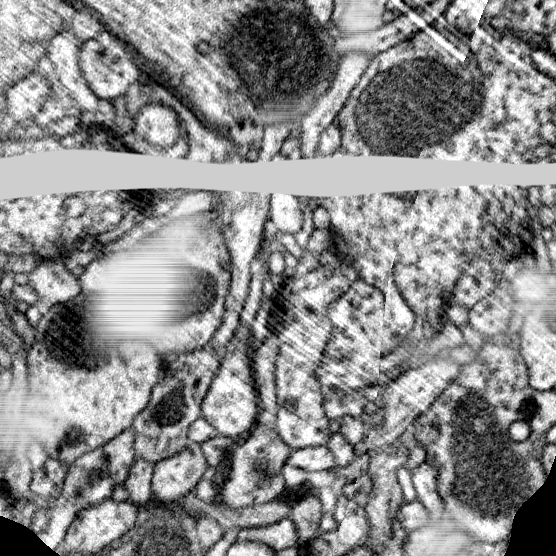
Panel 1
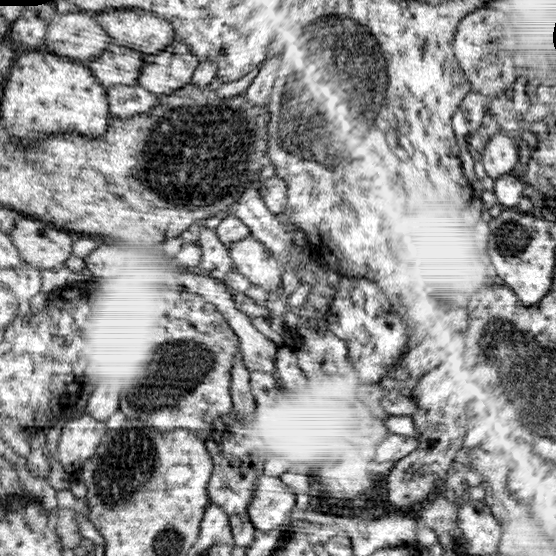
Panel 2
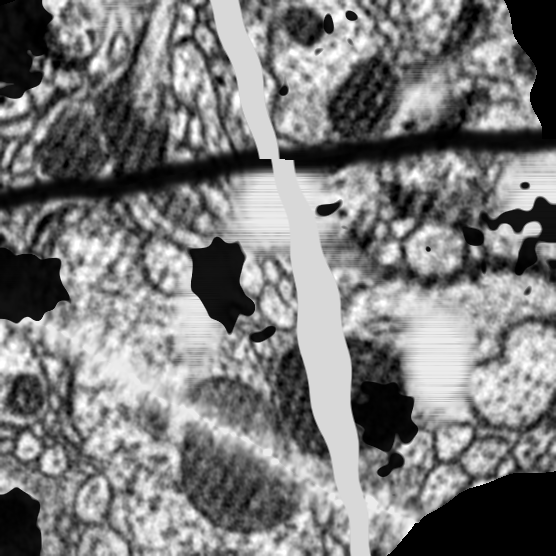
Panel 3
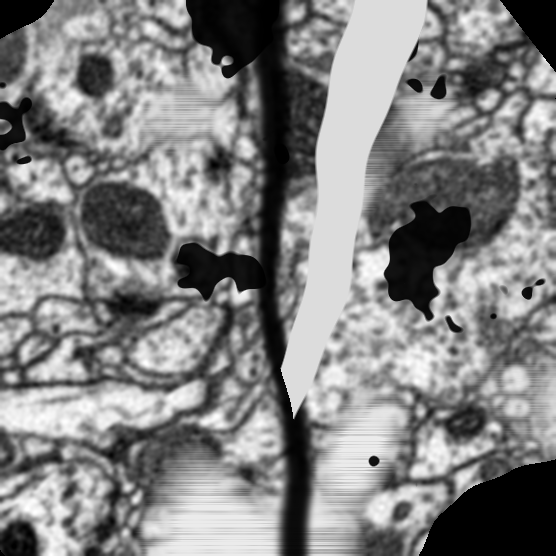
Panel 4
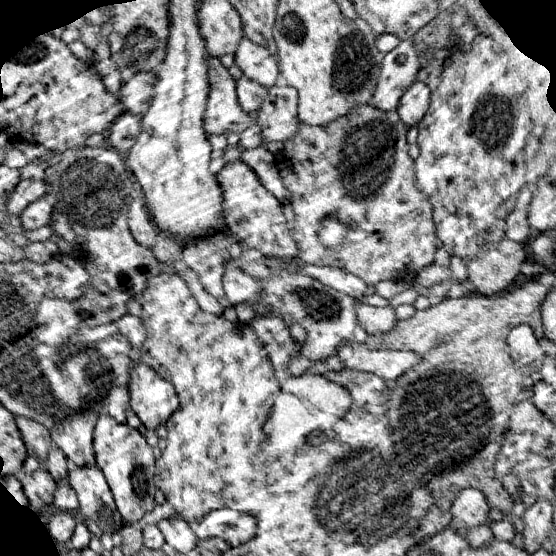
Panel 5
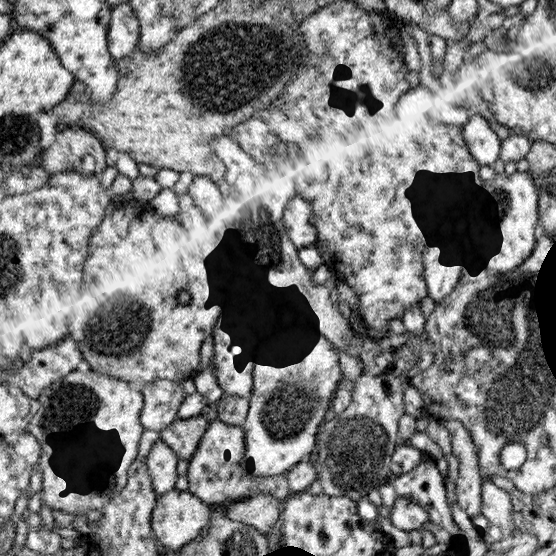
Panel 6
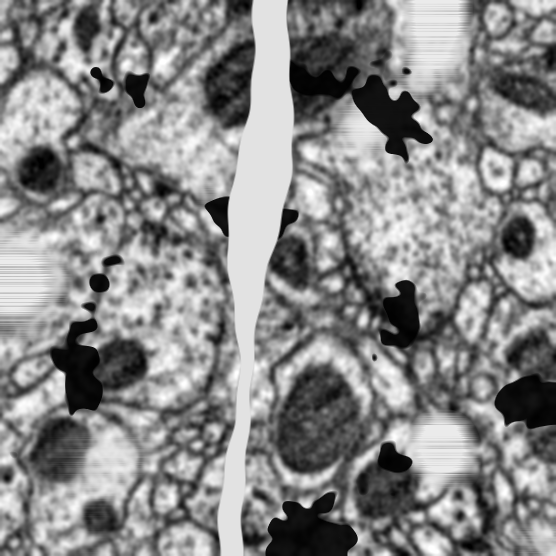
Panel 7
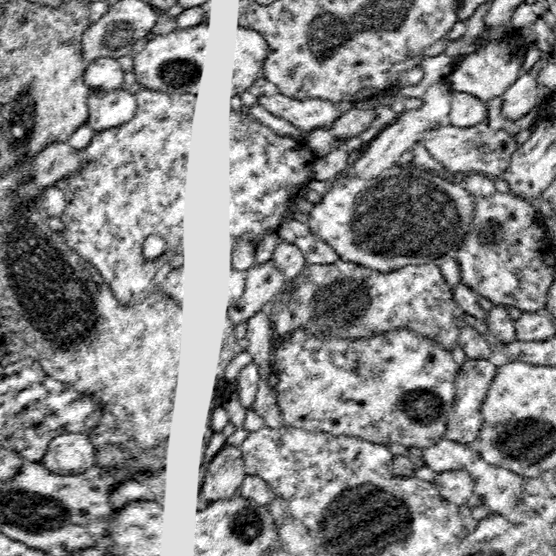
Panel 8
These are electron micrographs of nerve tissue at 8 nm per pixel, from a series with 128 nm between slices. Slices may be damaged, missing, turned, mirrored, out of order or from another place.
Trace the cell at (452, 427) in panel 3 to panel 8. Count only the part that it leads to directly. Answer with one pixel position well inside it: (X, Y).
(67, 452)

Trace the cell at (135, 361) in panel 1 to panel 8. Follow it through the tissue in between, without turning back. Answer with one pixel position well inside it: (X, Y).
(535, 415)

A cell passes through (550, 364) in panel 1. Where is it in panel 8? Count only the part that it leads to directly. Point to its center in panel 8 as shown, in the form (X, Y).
(197, 58)

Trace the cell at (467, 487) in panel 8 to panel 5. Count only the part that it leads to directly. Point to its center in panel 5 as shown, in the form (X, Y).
(412, 103)

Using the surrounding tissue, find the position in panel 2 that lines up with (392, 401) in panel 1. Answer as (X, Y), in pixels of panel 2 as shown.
(448, 393)

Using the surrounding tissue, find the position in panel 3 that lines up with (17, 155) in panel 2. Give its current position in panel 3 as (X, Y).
(543, 335)

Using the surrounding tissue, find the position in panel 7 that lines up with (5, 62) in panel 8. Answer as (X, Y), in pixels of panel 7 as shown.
(555, 78)

